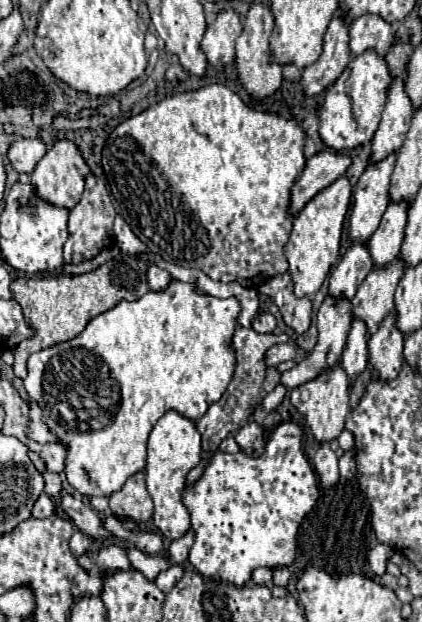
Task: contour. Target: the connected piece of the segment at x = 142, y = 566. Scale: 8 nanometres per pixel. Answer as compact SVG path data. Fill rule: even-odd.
M130 549L128 551L128 559L130 559L132 567L138 569L150 581L156 581L158 573L170 567L170 563L162 555L144 555L138 549Z

